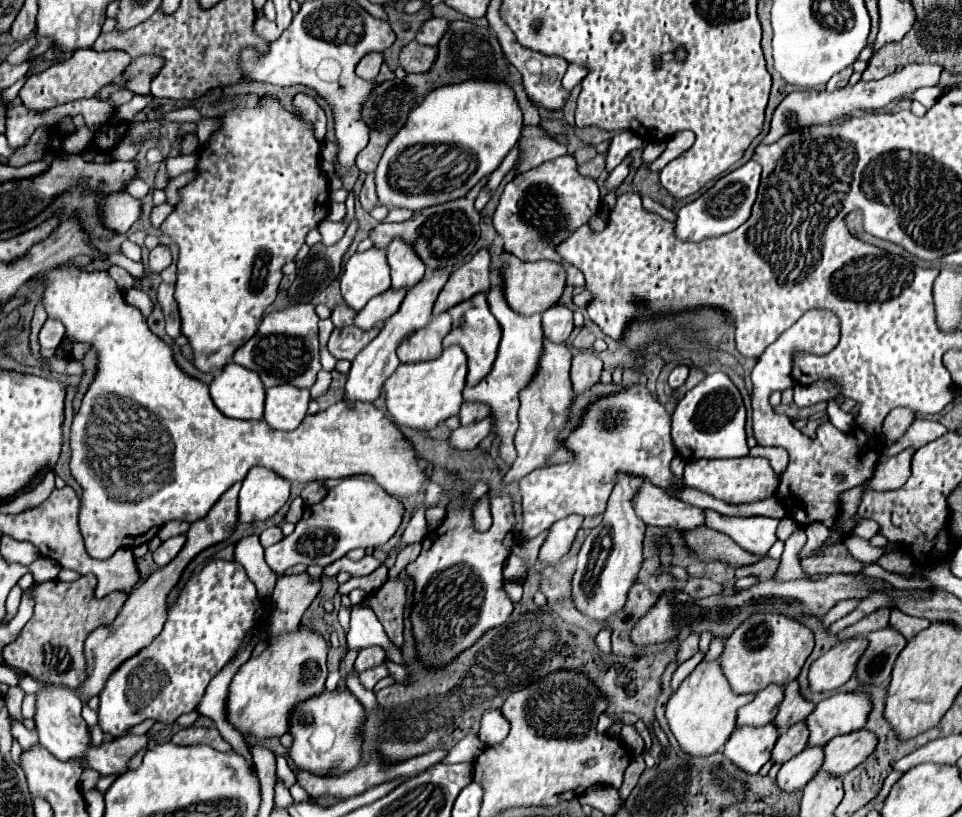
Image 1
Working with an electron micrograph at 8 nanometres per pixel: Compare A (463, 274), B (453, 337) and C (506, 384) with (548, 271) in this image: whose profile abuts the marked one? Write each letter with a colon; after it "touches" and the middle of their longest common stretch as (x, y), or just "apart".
A: touches (490, 254)
B: apart
C: touches (505, 297)

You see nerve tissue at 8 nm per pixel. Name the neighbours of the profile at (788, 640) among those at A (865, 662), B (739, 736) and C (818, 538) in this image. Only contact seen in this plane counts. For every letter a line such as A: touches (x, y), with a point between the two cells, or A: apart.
A: apart
B: apart
C: apart

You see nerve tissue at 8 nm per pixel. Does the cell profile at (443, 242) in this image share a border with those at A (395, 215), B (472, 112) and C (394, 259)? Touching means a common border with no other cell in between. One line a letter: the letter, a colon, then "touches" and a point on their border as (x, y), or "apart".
A: touches (399, 221)
B: touches (454, 198)
C: touches (413, 248)

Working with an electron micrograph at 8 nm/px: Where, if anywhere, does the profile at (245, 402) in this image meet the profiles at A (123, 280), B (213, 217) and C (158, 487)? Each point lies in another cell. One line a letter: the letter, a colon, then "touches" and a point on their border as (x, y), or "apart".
A: apart
B: touches (223, 367)
C: touches (224, 414)

